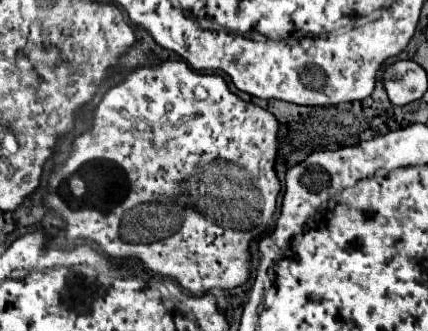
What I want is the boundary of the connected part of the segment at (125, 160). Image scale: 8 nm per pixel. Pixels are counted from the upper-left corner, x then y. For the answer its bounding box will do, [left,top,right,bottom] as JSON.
[45,62,281,296]

